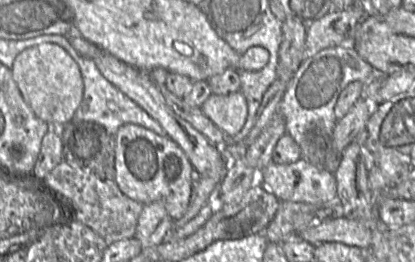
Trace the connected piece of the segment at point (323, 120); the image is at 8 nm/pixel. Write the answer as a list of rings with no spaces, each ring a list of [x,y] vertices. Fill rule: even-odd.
[[[340,45],[321,50],[304,60],[291,79],[278,105],[289,134],[299,145],[301,159],[321,168],[332,149],[333,129],[337,118],[334,108],[341,92],[354,81],[368,81],[378,73],[352,45]]]

